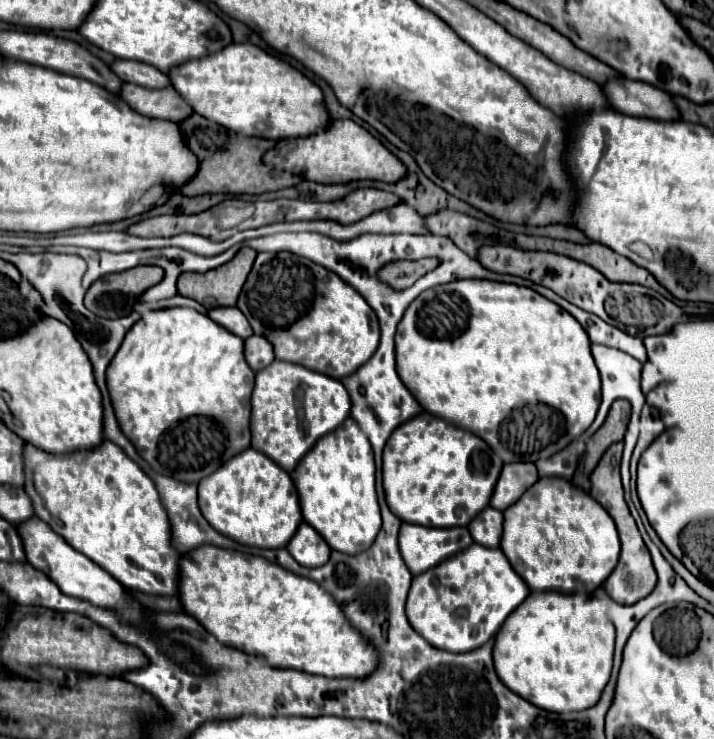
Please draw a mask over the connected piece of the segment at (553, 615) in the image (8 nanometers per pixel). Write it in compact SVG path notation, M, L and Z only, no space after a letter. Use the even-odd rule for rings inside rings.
M530 594L496 634L496 674L512 692L542 710L586 710L600 700L610 680L614 636L614 624L608 610L592 594Z

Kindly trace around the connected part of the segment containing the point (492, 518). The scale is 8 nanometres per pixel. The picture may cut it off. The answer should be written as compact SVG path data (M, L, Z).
M492 506L484 508L484 512L480 512L480 516L476 516L476 520L472 520L472 524L468 524L468 530L472 532L474 542L488 546L488 548L496 548L500 544L502 512Z

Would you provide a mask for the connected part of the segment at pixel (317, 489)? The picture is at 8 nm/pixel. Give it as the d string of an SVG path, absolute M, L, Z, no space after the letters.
M348 418L344 424L340 424L340 428L336 428L328 436L322 436L314 444L314 448L304 456L304 460L300 460L300 464L290 476L300 496L300 508L302 508L304 520L312 524L312 528L316 528L324 536L324 540L328 542L332 550L338 550L344 554L358 554L368 550L374 544L382 526L382 516L380 516L380 506L376 496L374 452L372 452L372 446L368 444L366 434L360 430L360 426L352 418Z

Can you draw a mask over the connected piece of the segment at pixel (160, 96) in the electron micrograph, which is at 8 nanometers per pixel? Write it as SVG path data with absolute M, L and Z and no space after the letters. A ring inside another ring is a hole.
M122 84L118 94L132 110L148 118L176 122L182 120L188 112L192 112L172 86L166 86L162 90L150 90L136 84Z

